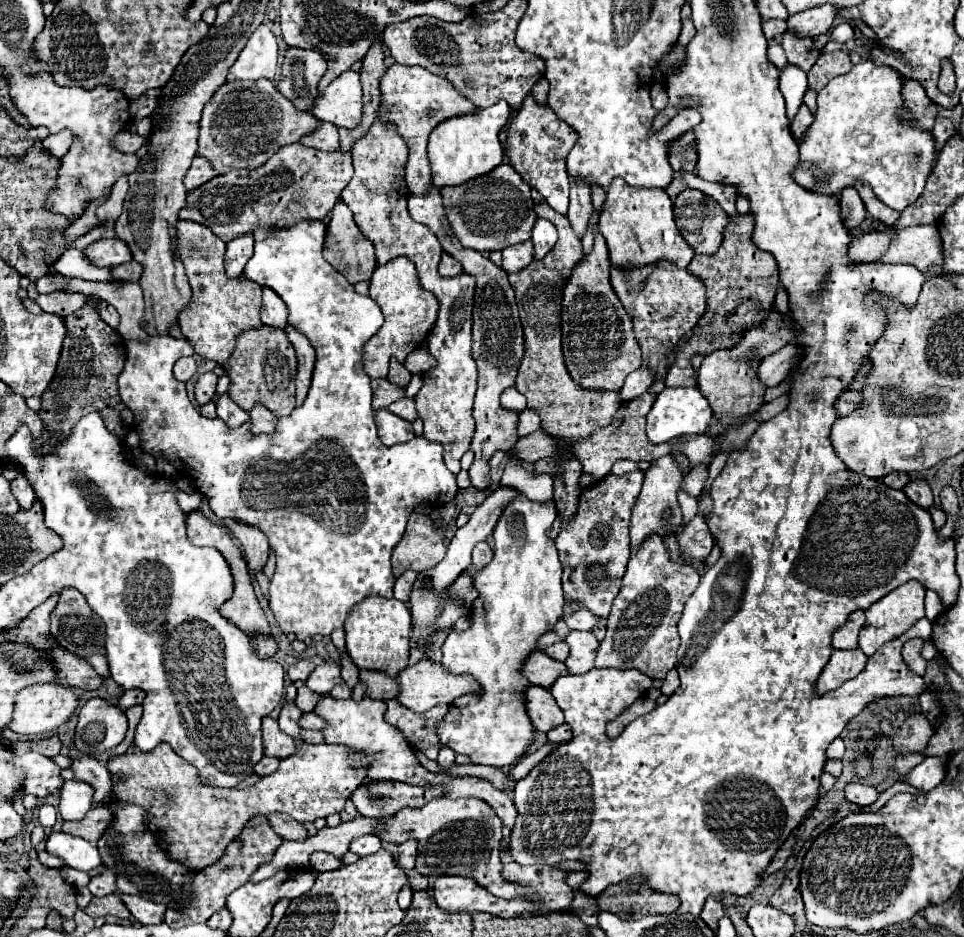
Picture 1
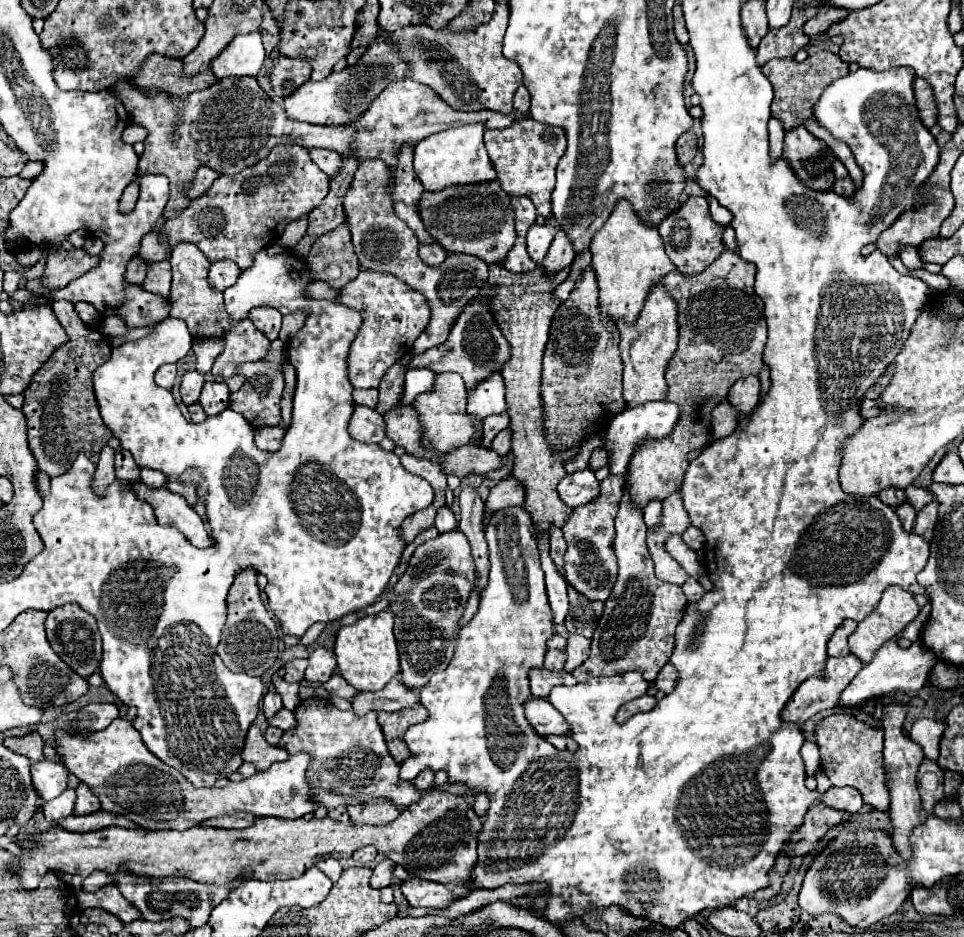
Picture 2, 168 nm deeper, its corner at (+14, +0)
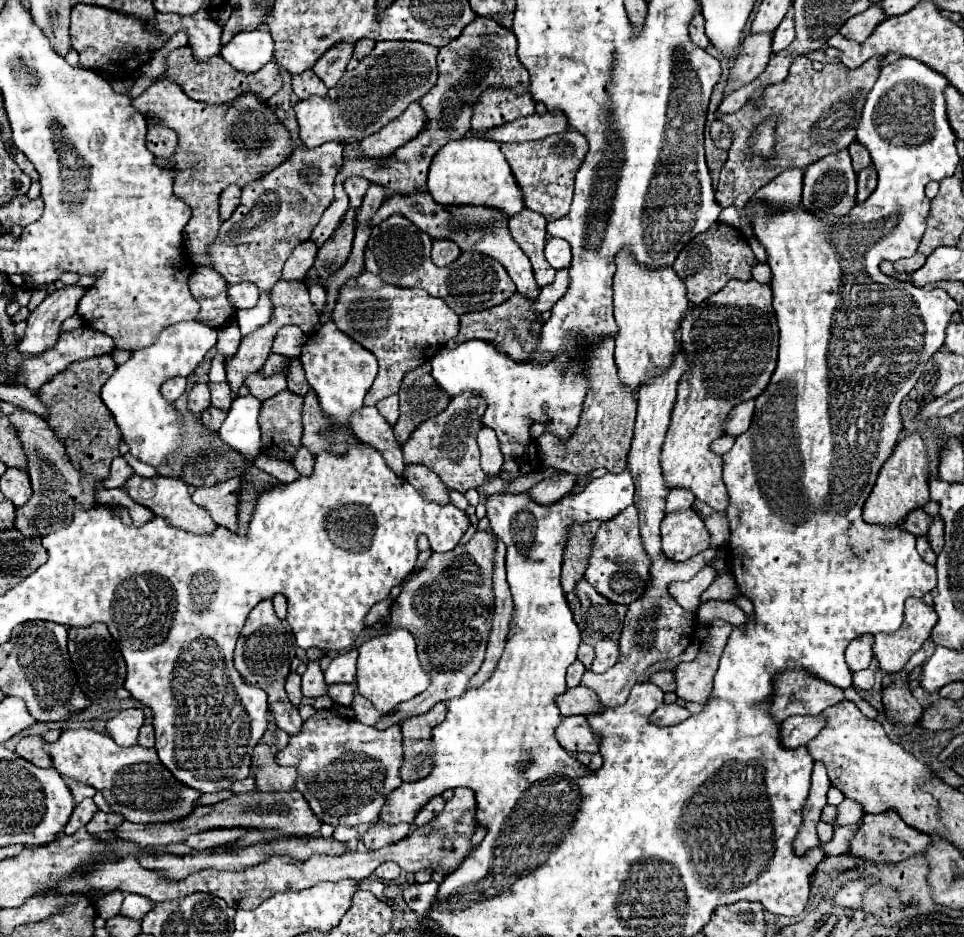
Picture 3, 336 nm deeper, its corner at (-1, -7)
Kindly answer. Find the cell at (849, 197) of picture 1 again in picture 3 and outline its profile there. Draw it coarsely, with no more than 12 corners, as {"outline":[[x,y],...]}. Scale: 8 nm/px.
{"outline":[[872,166],[858,174],[856,202],[864,202],[876,188]]}

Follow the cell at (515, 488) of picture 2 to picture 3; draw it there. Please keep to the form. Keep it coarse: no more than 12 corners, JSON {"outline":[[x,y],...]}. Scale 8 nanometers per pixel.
{"outline":[[560,472],[528,490],[536,504],[554,504],[572,490],[576,476]]}

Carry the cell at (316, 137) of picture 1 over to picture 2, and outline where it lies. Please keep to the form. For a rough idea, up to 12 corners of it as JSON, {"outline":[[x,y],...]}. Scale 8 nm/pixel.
{"outline":[[309,149],[323,173],[333,177],[341,155],[329,149]]}

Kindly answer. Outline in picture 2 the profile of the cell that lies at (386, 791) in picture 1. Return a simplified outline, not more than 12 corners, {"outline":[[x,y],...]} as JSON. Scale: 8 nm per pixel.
{"outline":[[389,801],[347,807],[355,825],[385,825],[399,809]]}

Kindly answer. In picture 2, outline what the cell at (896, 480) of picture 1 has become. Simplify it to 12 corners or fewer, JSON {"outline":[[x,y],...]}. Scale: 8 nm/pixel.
{"outline":[[903,489],[879,493],[885,505],[897,507],[907,501]]}

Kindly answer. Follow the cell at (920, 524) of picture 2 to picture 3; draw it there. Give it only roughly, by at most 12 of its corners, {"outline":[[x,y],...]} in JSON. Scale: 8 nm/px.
{"outline":[[934,518],[928,540],[936,554],[944,546],[944,524]]}

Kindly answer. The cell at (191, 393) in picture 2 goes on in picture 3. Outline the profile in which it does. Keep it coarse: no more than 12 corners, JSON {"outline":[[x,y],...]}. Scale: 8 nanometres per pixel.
{"outline":[[196,384],[188,394],[188,408],[202,414],[210,406],[208,384]]}

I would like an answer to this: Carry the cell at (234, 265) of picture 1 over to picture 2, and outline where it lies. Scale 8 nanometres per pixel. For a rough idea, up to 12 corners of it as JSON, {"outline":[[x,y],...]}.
{"outline":[[217,261],[209,269],[209,285],[225,291],[241,269],[233,261]]}

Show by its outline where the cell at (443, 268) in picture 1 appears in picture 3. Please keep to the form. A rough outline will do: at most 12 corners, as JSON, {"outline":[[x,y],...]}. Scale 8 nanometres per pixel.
{"outline":[[450,240],[432,244],[432,262],[448,266],[460,256],[460,248]]}

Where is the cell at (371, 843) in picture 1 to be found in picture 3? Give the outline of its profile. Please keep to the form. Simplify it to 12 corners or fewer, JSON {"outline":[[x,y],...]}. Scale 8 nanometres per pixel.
{"outline":[[382,862],[374,870],[380,880],[394,882],[400,868],[394,862]]}

